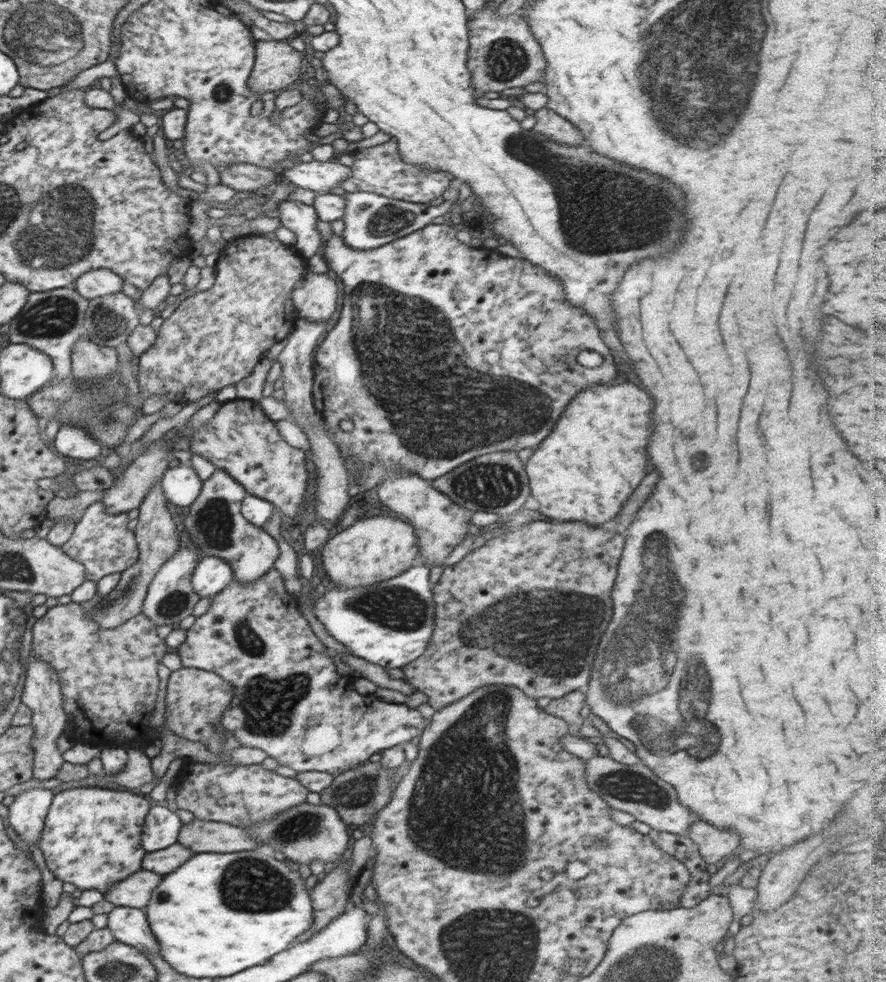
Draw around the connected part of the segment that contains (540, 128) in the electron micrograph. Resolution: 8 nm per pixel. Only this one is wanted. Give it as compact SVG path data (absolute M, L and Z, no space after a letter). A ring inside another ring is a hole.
M546 107L535 112L534 132L547 136L550 140L577 147L584 145L586 138L577 126Z

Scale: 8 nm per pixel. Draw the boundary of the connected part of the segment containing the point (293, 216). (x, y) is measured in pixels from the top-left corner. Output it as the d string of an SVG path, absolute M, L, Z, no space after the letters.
M285 200L279 205L281 225L296 235L294 249L307 261L320 253L323 239L316 229L318 215L316 209L297 200Z

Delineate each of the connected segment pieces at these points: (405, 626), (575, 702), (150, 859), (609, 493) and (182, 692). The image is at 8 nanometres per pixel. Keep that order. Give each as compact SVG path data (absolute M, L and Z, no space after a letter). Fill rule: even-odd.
M426 564L413 566L410 570L377 582L376 584L357 583L355 586L337 586L322 594L320 599L314 599L313 612L315 616L340 644L344 644L350 654L364 658L372 664L378 664L384 669L402 668L416 660L429 645L435 629L435 602L433 585L429 579L431 568Z
M574 691L552 699L545 707L548 714L557 716L568 723L568 735L572 737L581 737L581 726L587 722L580 716L580 710L585 706L586 694L581 691Z
M174 843L168 848L148 852L142 859L142 869L164 876L182 867L182 864L186 863L194 853L183 844Z
M616 384L616 386L590 385L573 397L560 416L558 424L550 436L534 450L534 454L525 463L531 494L540 502L540 514L553 519L579 521L592 525L612 521L620 515L622 504L638 488L646 476L646 446L652 434L652 398L648 392L640 390L634 384Z
M184 667L172 671L167 684L165 697L166 707L164 710L168 729L185 740L204 743L212 754L216 754L218 757L224 757L229 751L224 750L225 738L218 733L216 726L220 725L221 714L225 711L225 708L229 706L233 696L234 687L215 672Z

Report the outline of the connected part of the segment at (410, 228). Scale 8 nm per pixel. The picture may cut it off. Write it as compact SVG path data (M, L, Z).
M348 192L344 198L346 206L342 219L345 222L345 229L341 236L346 246L350 246L350 249L356 249L356 251L379 248L432 224L434 218L450 211L458 199L444 201L439 206L427 206L424 203L396 200L372 192Z

